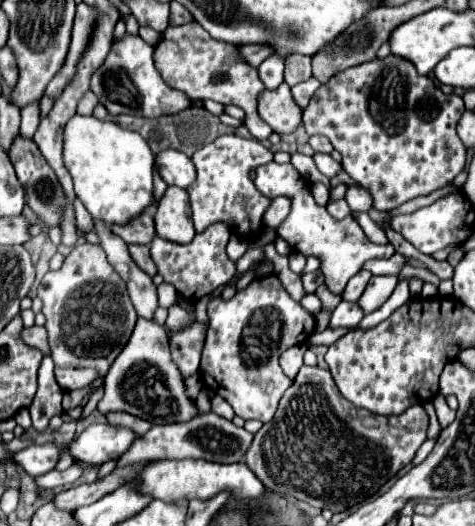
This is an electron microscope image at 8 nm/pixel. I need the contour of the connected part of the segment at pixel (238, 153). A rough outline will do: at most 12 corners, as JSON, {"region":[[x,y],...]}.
{"region":[[221,136],[191,156],[193,224],[253,240],[271,206],[251,182],[273,152]]}

